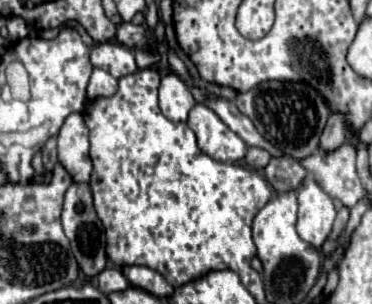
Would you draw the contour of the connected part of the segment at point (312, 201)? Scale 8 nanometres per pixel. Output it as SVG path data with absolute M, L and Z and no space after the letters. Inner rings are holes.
M305 178L303 186L297 192L297 198L297 234L313 248L321 248L333 230L333 220L337 214L333 200L313 178Z

